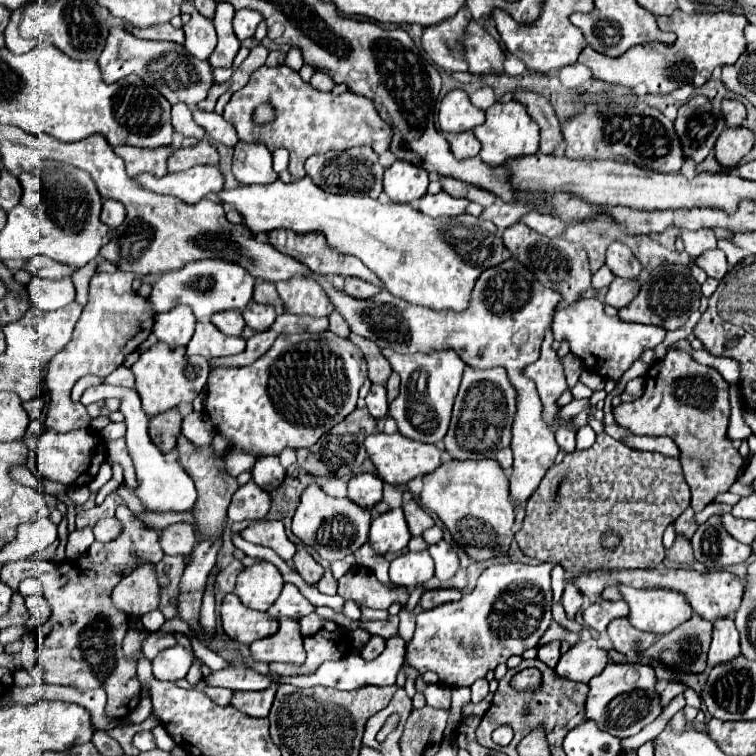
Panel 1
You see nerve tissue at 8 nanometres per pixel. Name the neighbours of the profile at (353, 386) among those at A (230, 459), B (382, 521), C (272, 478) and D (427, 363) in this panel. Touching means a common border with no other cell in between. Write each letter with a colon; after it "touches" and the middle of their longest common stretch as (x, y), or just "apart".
A: touches (245, 451)
B: apart
C: touches (267, 455)
D: apart

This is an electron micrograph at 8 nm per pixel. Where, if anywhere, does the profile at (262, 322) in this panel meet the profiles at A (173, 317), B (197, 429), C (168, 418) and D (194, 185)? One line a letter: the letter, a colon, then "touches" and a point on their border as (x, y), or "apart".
A: apart
B: apart
C: apart
D: apart

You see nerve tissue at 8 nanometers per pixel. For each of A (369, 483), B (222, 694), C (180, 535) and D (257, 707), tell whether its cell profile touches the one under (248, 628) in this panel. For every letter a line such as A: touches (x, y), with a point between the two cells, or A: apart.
A: apart
B: apart
C: apart
D: apart

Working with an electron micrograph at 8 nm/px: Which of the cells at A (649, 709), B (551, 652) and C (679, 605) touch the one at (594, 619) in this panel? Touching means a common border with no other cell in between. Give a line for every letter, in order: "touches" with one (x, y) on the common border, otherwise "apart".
A: apart
B: apart
C: touches (627, 604)

